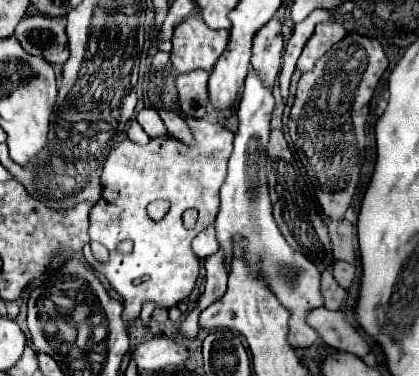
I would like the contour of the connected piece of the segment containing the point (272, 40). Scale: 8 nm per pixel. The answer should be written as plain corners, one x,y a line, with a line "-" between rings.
272,17
262,29
254,35
252,47
252,69
258,69
258,75
266,81
266,85
274,85
280,67
282,67
282,51
284,39
280,33
280,19

